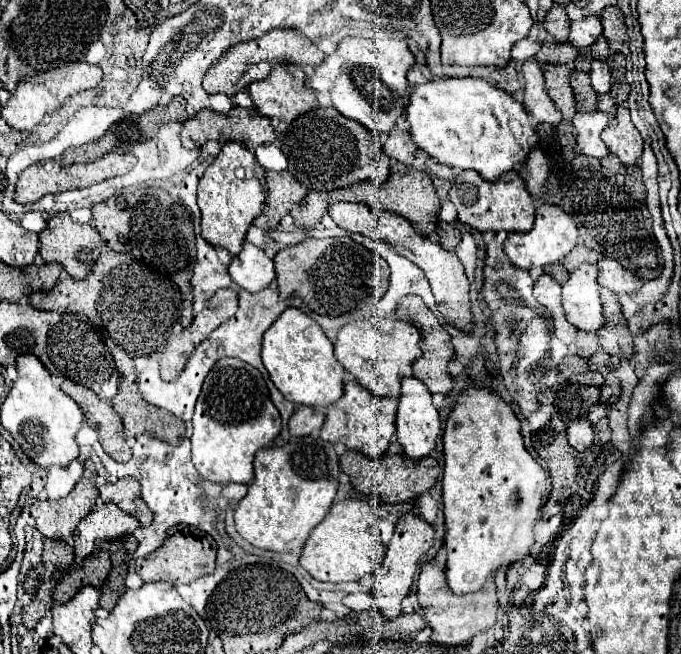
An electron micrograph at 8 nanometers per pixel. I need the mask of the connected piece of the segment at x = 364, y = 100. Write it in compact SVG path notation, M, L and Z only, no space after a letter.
M346 37L338 51L328 55L314 71L312 77L306 79L306 87L312 91L320 91L320 93L330 93L334 107L346 115L348 119L354 119L358 123L362 123L366 129L370 129L374 135L382 135L382 133L390 133L396 125L396 119L404 115L406 105L408 105L408 79L406 73L412 69L414 65L414 55L410 53L406 41L402 39L364 39L364 37Z

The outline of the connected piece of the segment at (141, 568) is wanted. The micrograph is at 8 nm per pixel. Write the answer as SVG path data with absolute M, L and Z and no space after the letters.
M172 527L162 547L158 547L158 551L136 561L136 573L144 581L166 581L172 585L192 583L204 573L214 571L214 559L216 559L216 541L208 533L198 531L198 529L192 531L192 529Z

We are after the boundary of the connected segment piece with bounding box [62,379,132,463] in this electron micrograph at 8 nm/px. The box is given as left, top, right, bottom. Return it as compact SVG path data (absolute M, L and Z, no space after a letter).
M68 379L62 383L62 391L66 395L70 395L80 405L80 409L86 417L86 423L100 435L100 443L102 443L104 451L114 461L126 463L132 453L130 453L130 447L124 441L122 419L112 409L112 405L98 399L98 395L94 395L94 391L86 389L82 385L76 385Z

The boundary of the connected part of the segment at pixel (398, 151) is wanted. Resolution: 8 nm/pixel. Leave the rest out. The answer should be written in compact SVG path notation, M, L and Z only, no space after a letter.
M394 129L384 145L384 153L398 163L404 163L408 167L412 167L414 163L414 153L416 153L416 143L412 141L410 133L404 133L400 129Z

